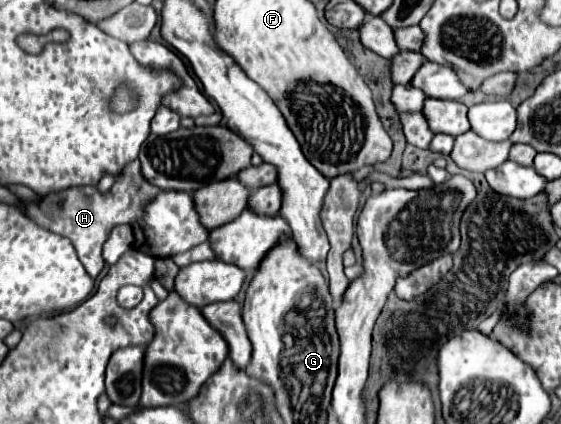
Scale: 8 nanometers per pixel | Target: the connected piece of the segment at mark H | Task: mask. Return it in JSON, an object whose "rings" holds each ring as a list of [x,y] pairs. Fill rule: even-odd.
{"rings":[[[133,160],[123,168],[123,172],[117,176],[115,184],[111,186],[111,190],[107,194],[101,194],[97,190],[97,186],[75,186],[75,188],[67,188],[61,192],[37,196],[37,200],[31,200],[31,202],[21,200],[21,212],[29,220],[33,220],[37,226],[41,226],[53,234],[69,238],[83,268],[87,270],[87,274],[91,278],[97,278],[105,266],[101,250],[109,238],[109,232],[117,224],[139,222],[143,218],[147,204],[153,202],[155,196],[159,196],[161,192],[163,190],[159,190],[155,184],[151,184],[149,180],[143,178],[141,162]]]}

